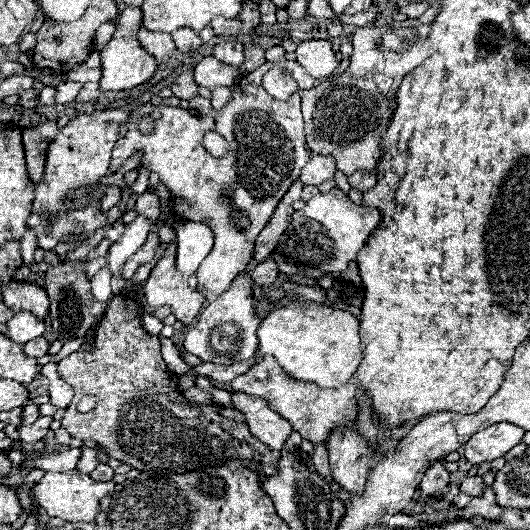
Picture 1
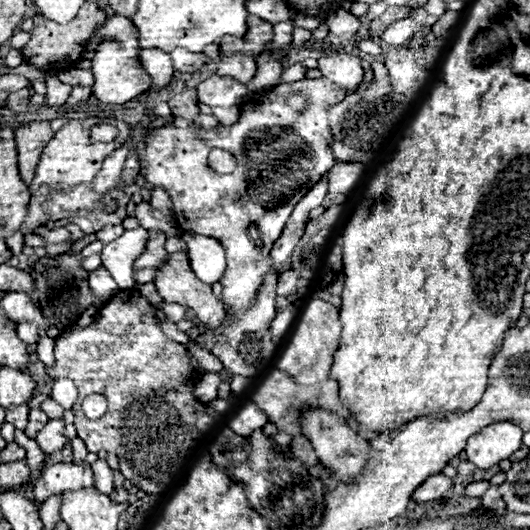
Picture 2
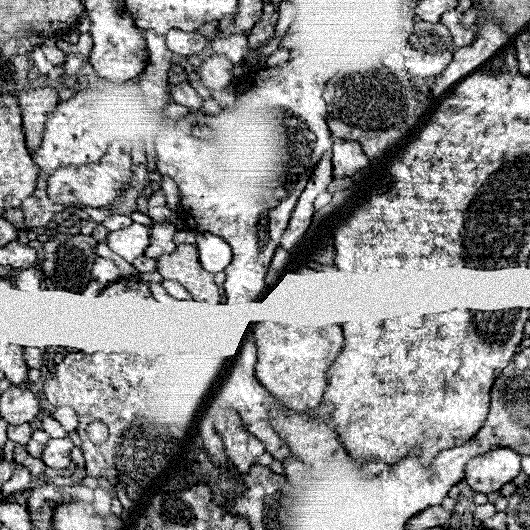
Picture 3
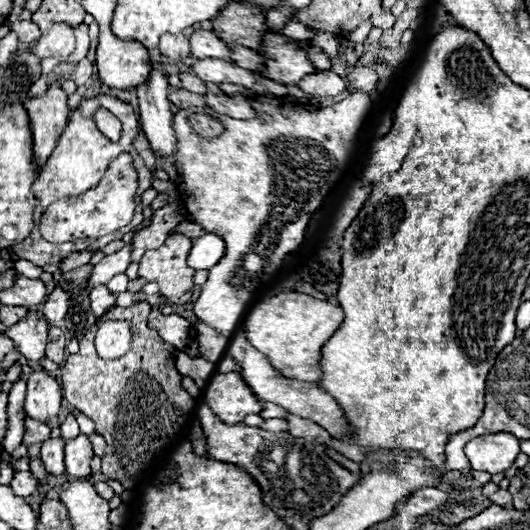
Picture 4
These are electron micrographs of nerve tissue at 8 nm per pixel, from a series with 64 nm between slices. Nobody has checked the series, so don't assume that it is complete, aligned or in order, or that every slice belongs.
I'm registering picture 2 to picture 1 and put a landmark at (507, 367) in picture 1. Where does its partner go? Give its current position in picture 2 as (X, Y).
(496, 356)

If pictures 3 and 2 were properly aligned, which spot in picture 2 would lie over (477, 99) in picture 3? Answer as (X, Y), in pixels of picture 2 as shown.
(471, 106)

